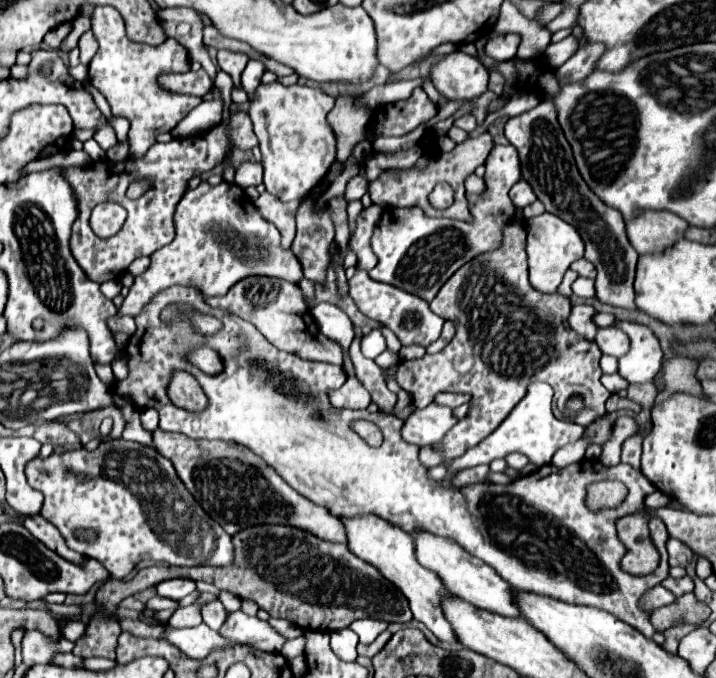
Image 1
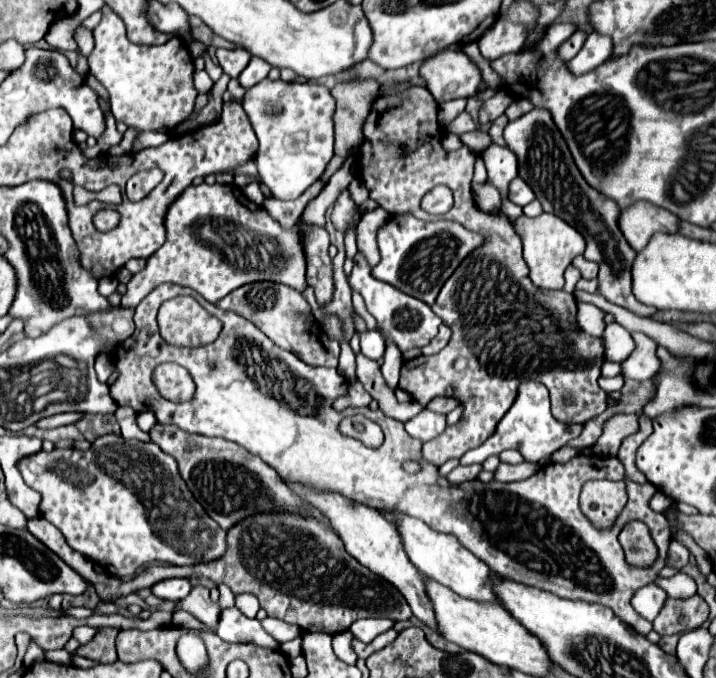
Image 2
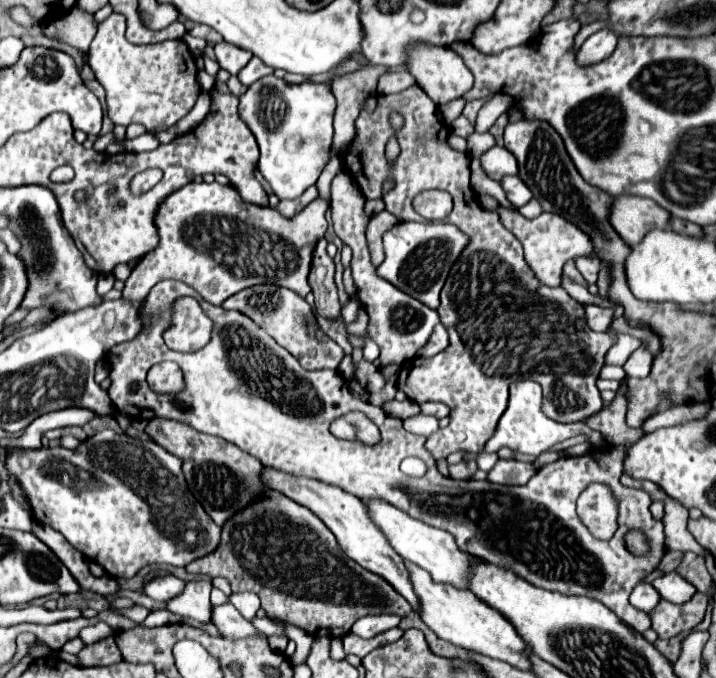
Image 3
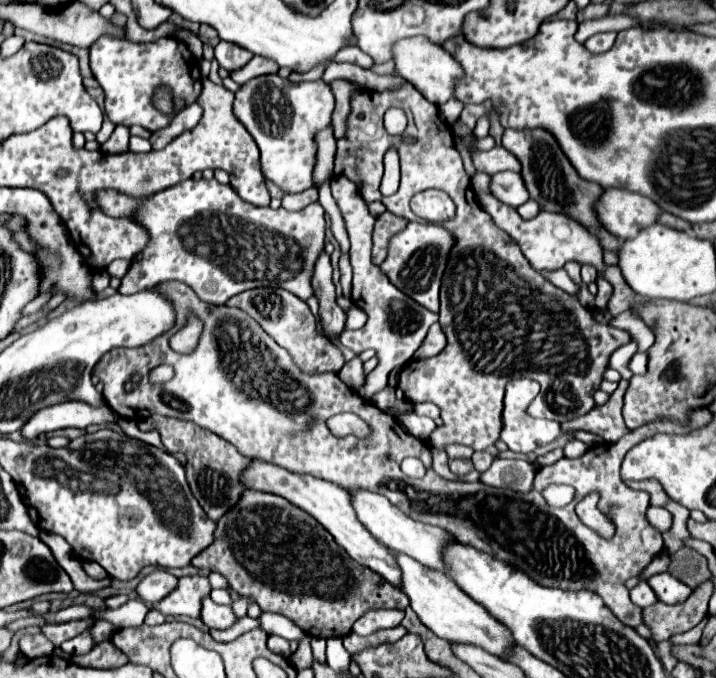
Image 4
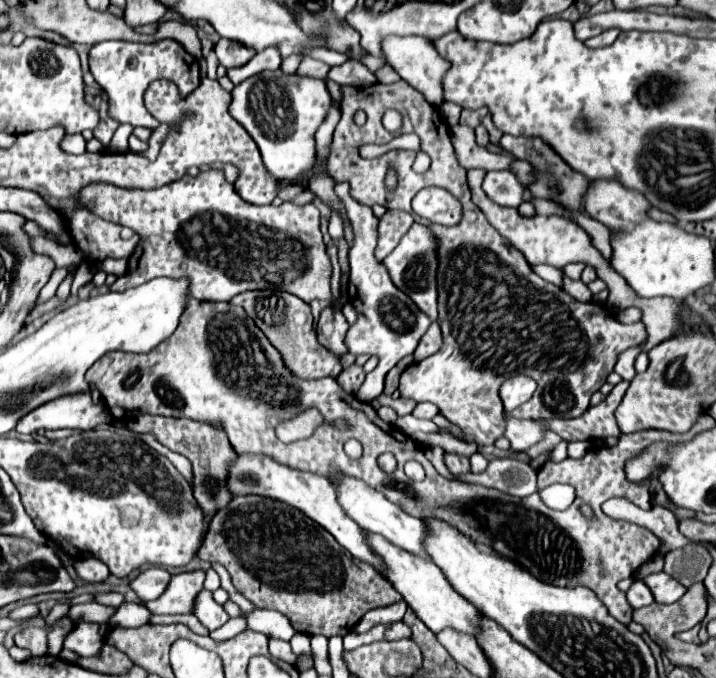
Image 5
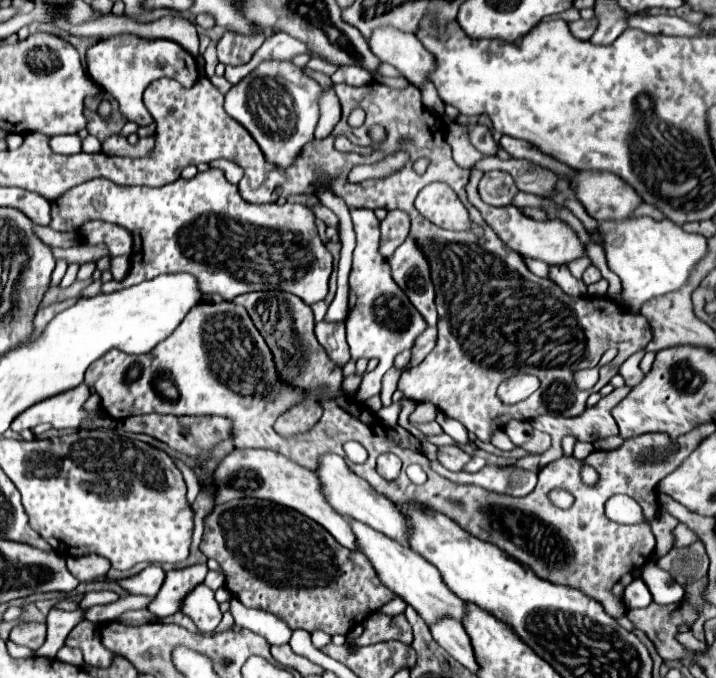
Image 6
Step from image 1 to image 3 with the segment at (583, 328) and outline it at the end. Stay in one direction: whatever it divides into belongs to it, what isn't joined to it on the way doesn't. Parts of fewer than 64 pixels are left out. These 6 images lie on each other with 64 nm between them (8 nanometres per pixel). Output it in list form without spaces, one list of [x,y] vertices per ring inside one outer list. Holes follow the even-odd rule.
[[[584,306],[584,312],[586,312],[586,322],[588,322],[588,328],[594,330],[594,332],[604,332],[610,322],[612,322],[612,310],[608,308],[598,308],[598,306]]]

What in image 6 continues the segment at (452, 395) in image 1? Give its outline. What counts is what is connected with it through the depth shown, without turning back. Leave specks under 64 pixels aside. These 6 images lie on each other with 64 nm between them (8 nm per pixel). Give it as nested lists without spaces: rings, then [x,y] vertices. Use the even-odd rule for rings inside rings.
[[[424,402],[424,404],[416,406],[416,410],[410,414],[410,420],[412,422],[430,422],[436,418],[436,414],[438,414],[438,408],[430,402]]]

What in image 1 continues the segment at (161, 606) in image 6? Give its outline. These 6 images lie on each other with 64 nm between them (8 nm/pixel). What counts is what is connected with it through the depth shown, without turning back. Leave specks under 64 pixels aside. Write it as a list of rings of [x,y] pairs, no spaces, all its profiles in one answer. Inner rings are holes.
[[[214,600],[202,608],[202,618],[204,618],[204,624],[208,624],[212,630],[220,630],[228,618],[228,612],[220,600]]]

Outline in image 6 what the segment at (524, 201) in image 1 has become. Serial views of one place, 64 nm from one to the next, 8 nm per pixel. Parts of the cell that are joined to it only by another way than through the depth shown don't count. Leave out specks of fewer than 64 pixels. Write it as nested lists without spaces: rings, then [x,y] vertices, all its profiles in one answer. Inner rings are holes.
[[[492,170],[482,176],[478,192],[480,192],[482,200],[492,206],[508,206],[508,204],[512,204],[514,196],[518,194],[518,188],[508,172]]]

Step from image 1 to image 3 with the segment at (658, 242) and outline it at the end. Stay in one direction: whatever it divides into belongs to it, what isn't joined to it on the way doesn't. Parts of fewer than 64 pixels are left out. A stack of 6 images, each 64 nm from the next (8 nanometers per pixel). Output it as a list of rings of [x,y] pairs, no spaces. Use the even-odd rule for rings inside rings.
[[[626,198],[614,200],[616,208],[612,208],[612,226],[620,232],[622,240],[628,246],[636,246],[650,230],[668,230],[670,228],[670,212],[660,208],[654,200],[648,198]]]

